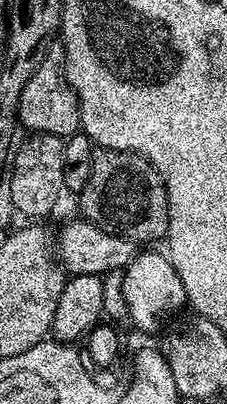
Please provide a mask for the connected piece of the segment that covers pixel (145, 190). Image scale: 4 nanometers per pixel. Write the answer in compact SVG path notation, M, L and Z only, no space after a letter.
M93 149L90 180L86 188L79 191L78 198L80 210L84 213L81 215L106 232L128 238L137 244L156 242L159 238L161 241L168 237L168 190L158 171L141 154L134 154L131 150Z

